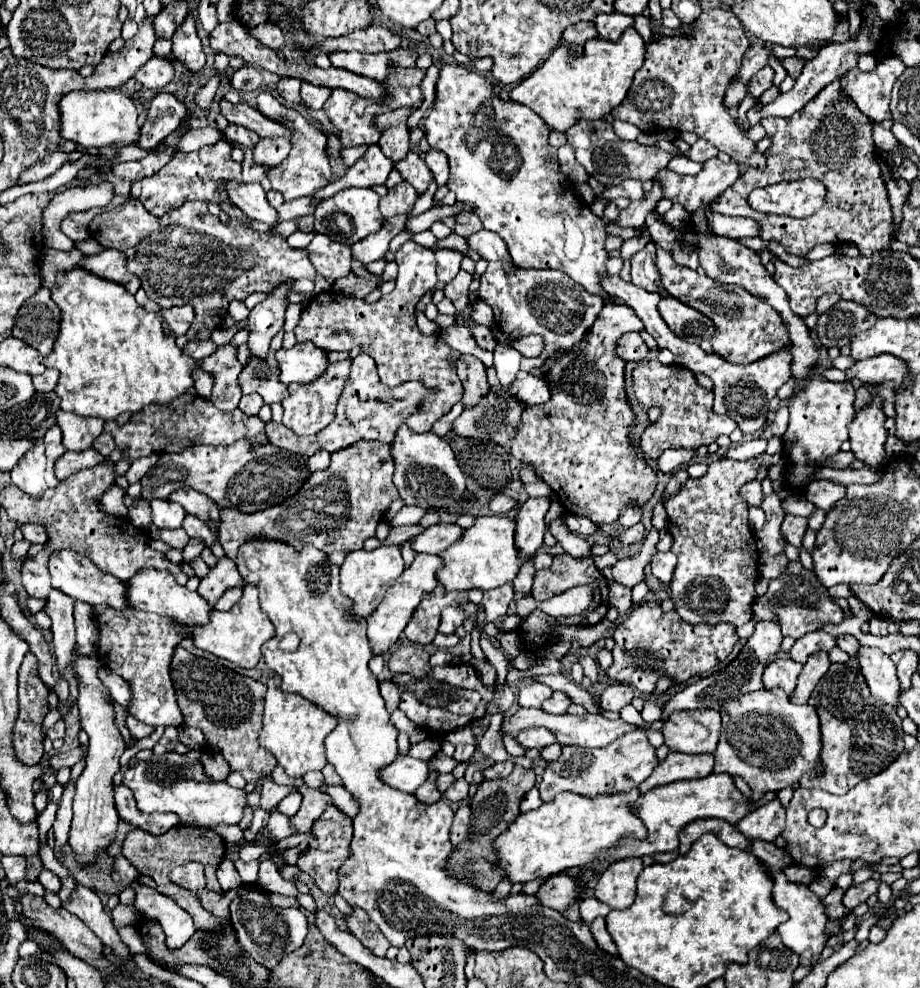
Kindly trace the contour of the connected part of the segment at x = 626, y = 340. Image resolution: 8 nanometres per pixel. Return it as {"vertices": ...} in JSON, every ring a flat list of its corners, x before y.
{"vertices":[[628,332,618,340,616,354,626,362,642,362,648,354,648,346,638,332]]}

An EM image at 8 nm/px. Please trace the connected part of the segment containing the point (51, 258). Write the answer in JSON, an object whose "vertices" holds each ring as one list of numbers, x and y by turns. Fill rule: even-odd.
{"vertices":[[74,246,70,252,62,252,62,250,52,250,46,248,42,252,42,260,40,260,40,272,42,272,42,286,52,288,58,272,66,272,70,268,74,268,82,258,82,252]]}

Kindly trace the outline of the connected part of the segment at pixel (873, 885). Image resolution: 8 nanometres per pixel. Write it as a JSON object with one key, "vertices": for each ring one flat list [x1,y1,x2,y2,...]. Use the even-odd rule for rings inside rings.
{"vertices":[[868,880,868,882,864,882,864,884,858,884,858,886,848,888,846,894,844,894,844,898,842,898,842,904,844,904,846,908,854,910,858,904,866,902,870,894,876,894,878,884,880,884,878,880]]}

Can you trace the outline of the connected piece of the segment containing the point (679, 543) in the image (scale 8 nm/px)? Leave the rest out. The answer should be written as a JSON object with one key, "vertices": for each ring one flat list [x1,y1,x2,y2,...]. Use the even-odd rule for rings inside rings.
{"vertices":[[760,454,752,460,736,462,722,458,708,466,708,472,698,480,688,480,678,494,666,498,666,512,668,512,668,530,674,538,672,552,678,556,678,566,672,578,672,592,670,598,676,604,676,612,682,620,690,624,716,624,716,622,730,622,742,626,752,620,752,604,754,604,754,582,758,578,758,548,754,534,748,528,748,504,740,496,740,488,746,482,756,480,758,466,776,464,776,456]]}

